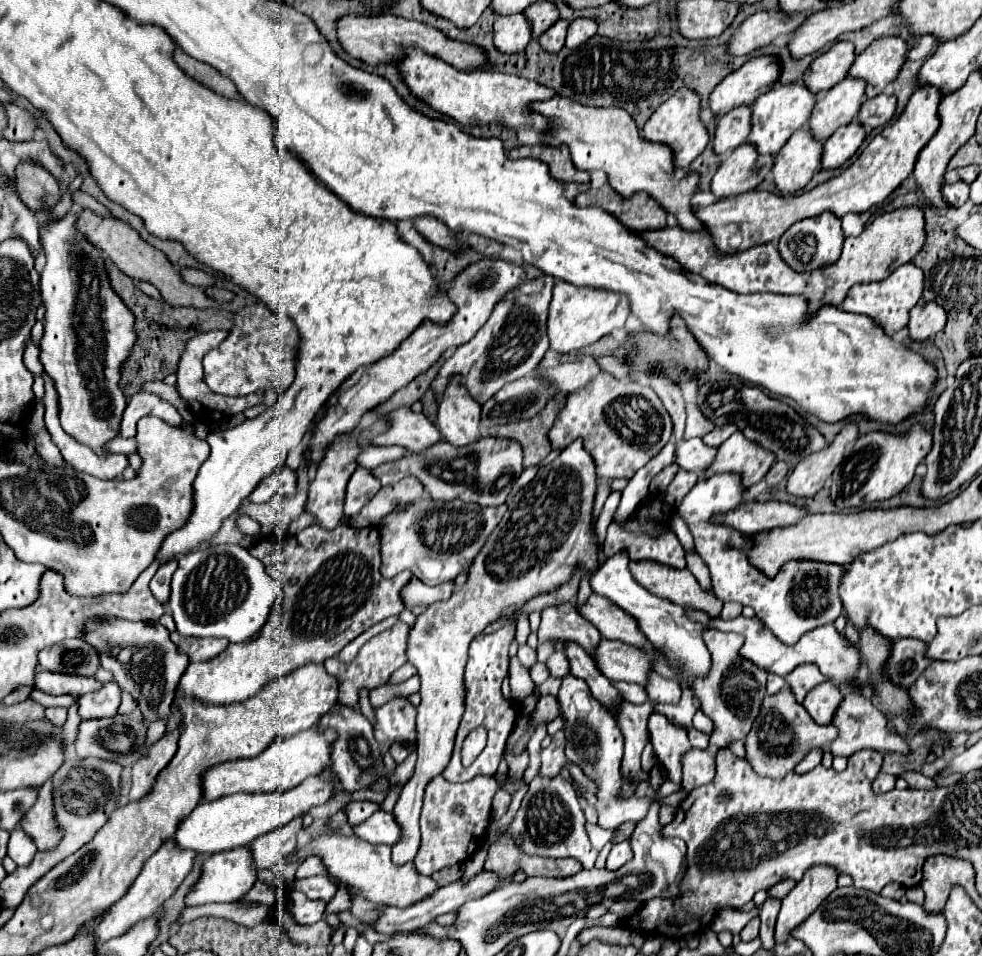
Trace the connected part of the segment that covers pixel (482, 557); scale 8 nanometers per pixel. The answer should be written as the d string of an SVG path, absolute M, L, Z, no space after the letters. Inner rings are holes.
M575 440L551 464L543 466L537 472L537 476L511 498L511 502L507 504L509 506L507 514L503 516L501 524L497 524L497 528L493 530L493 536L489 536L489 540L485 542L485 548L481 548L481 552L477 554L477 560L473 560L473 568L469 570L469 576L463 588L457 590L447 602L431 604L423 614L417 616L415 624L411 626L407 658L419 670L423 700L417 708L417 720L415 720L417 722L417 756L419 756L415 774L403 786L399 800L393 808L393 816L401 828L401 840L393 844L393 862L397 866L415 860L415 854L421 846L419 814L423 806L425 786L445 770L445 764L449 764L449 756L453 754L455 732L459 728L459 722L463 716L463 704L465 704L463 670L465 670L469 642L475 636L479 636L489 622L501 618L507 606L521 608L527 600L531 600L539 592L555 590L557 586L565 584L573 576L577 566L581 566L581 574L597 568L597 540L595 540L593 526L591 526L595 488L597 488L597 476L595 476L593 458L589 456L587 450L583 450L581 440Z

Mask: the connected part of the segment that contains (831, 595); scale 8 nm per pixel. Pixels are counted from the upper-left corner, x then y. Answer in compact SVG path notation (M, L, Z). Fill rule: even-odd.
M717 474L709 480L699 480L693 490L683 498L679 514L693 534L697 554L709 566L715 596L723 602L739 602L743 606L751 606L757 618L773 632L773 636L777 636L777 640L781 640L783 644L795 644L811 628L833 624L841 616L839 582L845 570L837 564L809 560L787 562L781 572L771 580L763 572L755 570L747 562L751 540L745 534L735 532L733 528L711 524L713 514L729 512L741 504L743 490L745 488L741 486L741 478L737 478L735 474Z

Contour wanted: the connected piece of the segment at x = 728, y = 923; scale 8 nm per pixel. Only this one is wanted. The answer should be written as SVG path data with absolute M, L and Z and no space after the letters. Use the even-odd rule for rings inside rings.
M723 908L721 912L717 912L715 920L711 922L711 930L713 932L721 932L721 930L729 930L731 934L739 934L749 920L759 916L759 908L753 908L751 912L739 912L733 908Z

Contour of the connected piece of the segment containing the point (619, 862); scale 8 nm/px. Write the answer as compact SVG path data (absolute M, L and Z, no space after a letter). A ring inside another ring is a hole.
M625 840L625 842L619 842L619 844L615 844L615 846L611 848L605 868L615 872L615 868L621 868L625 862L629 862L629 856L633 856L633 852L631 852L631 848L629 848L629 842L627 842L627 840Z

